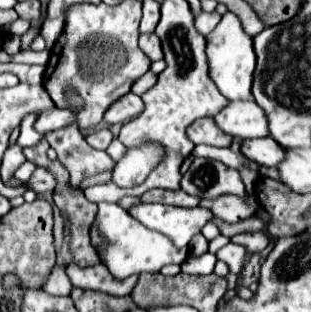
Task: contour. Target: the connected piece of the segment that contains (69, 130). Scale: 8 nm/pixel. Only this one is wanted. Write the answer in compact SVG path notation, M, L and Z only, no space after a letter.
M66 125L62 129L46 133L50 147L58 153L58 161L70 173L70 185L78 187L82 179L114 169L114 161L106 155L106 151L96 151L84 139L76 125Z

